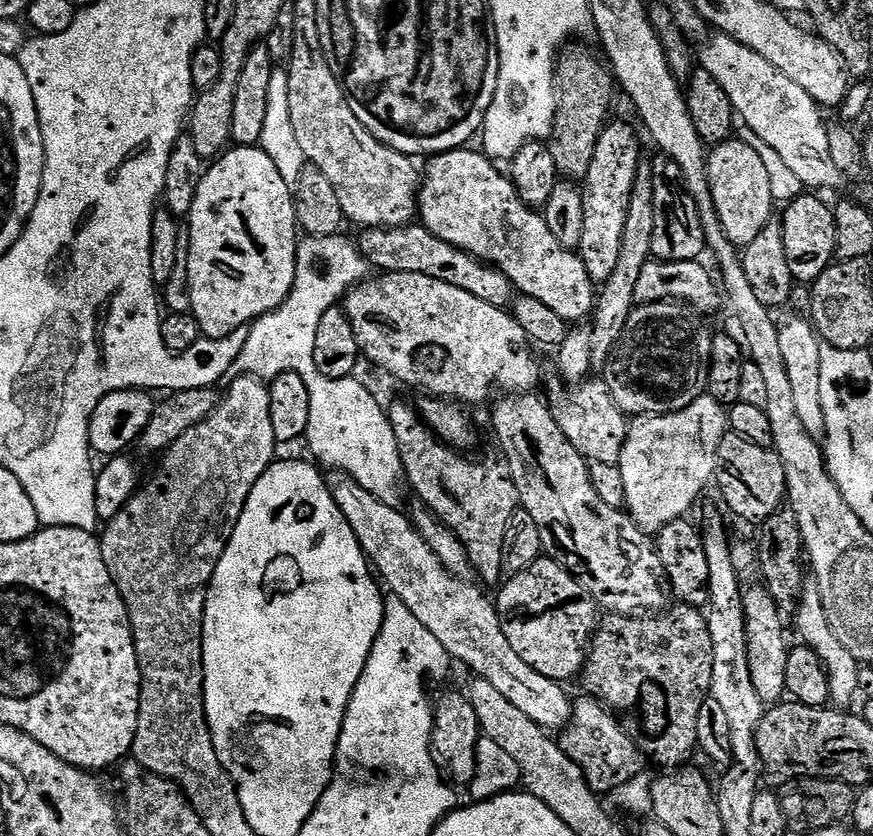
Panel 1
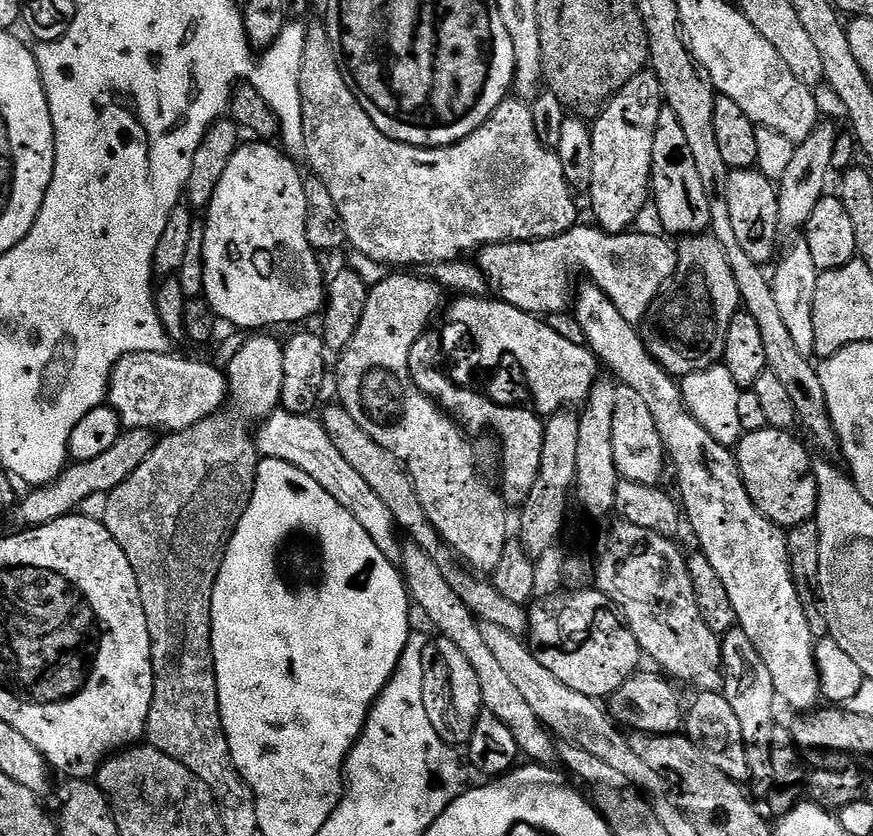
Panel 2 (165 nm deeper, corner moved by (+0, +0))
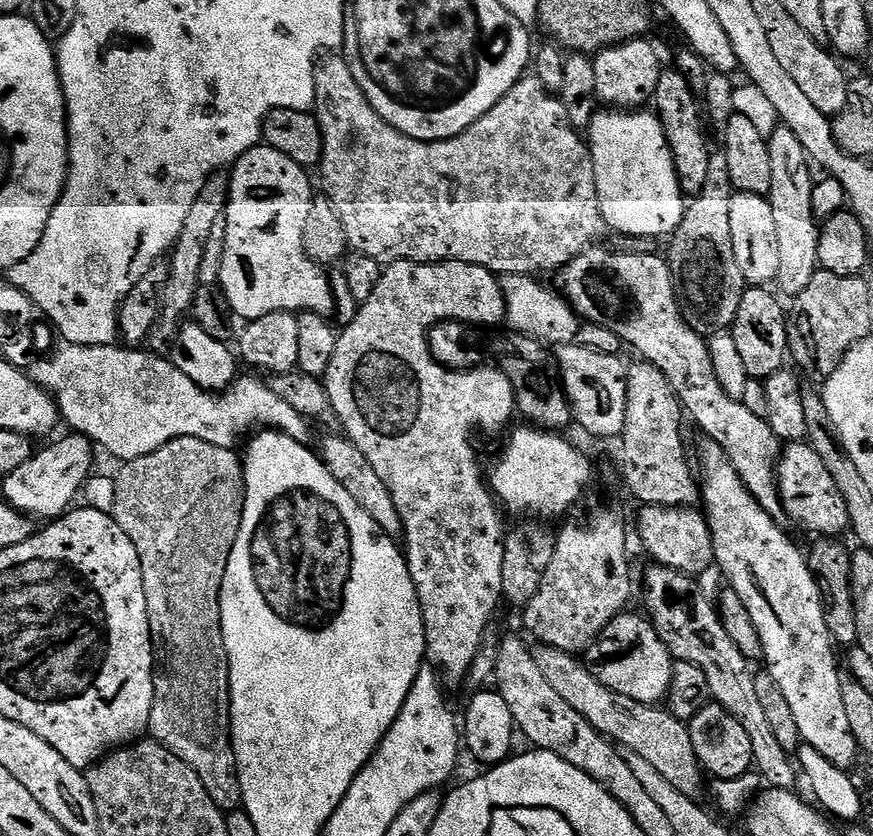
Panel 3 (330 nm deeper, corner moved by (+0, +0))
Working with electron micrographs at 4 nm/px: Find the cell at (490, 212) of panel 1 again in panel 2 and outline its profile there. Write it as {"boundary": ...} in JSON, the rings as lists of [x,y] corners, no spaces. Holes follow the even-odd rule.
{"boundary":[[[584,282],[584,285],[577,287],[574,292],[574,315],[579,324],[582,326],[582,331],[585,334],[585,345],[591,348],[594,355],[596,355],[597,361],[601,365],[604,364],[609,368],[611,375],[615,377],[617,381],[623,387],[635,390],[640,397],[646,401],[646,407],[650,410],[650,415],[654,417],[654,426],[658,426],[658,434],[662,438],[664,443],[664,450],[667,459],[676,467],[676,480],[680,483],[680,494],[678,493],[679,503],[682,505],[683,515],[686,517],[686,524],[692,527],[692,532],[696,535],[699,551],[703,552],[706,558],[710,558],[710,566],[714,566],[715,572],[718,574],[718,578],[722,578],[723,584],[726,585],[727,592],[730,593],[730,604],[734,606],[734,614],[736,615],[736,622],[739,628],[745,632],[746,637],[750,638],[754,644],[754,648],[758,654],[761,655],[762,661],[766,662],[767,669],[770,670],[770,675],[773,678],[774,690],[777,697],[781,701],[784,700],[792,708],[797,708],[797,713],[803,714],[811,712],[821,703],[822,697],[820,695],[820,679],[818,678],[818,666],[816,665],[816,641],[817,637],[813,636],[810,630],[810,622],[806,618],[806,610],[802,606],[802,602],[798,598],[798,590],[796,589],[796,583],[792,577],[792,567],[790,566],[790,554],[788,553],[788,537],[785,529],[777,526],[770,518],[766,518],[766,514],[762,514],[762,510],[758,510],[758,506],[754,506],[754,502],[750,498],[750,494],[746,490],[746,486],[742,482],[742,474],[740,473],[739,466],[736,465],[736,457],[733,449],[727,444],[719,444],[711,434],[709,434],[703,426],[701,426],[695,418],[692,417],[692,412],[684,405],[684,395],[680,393],[680,385],[677,377],[671,376],[646,350],[644,346],[644,340],[640,337],[637,325],[630,323],[626,318],[622,318],[622,314],[618,310],[618,306],[614,306],[614,302],[610,302],[606,298],[606,294],[600,289],[597,284],[591,282]]]}

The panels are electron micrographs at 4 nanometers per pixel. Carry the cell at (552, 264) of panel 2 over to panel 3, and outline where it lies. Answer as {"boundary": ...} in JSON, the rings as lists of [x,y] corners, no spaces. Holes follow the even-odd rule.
{"boundary":[[[593,246],[586,249],[578,258],[574,258],[558,273],[558,291],[571,304],[577,316],[585,321],[608,327],[614,334],[621,337],[628,348],[637,352],[637,357],[653,364],[670,382],[675,390],[680,406],[684,409],[687,419],[692,420],[704,431],[703,435],[709,440],[718,442],[724,453],[730,458],[734,470],[748,487],[748,493],[766,510],[766,514],[780,518],[784,516],[784,507],[780,501],[780,488],[776,484],[776,466],[778,453],[781,451],[781,441],[770,430],[767,420],[758,418],[758,414],[750,414],[746,406],[735,400],[718,382],[718,374],[714,374],[714,362],[710,362],[708,340],[684,321],[682,305],[678,299],[676,285],[672,279],[672,266],[663,255],[655,256],[652,252],[621,252],[611,247],[599,248]]]}

